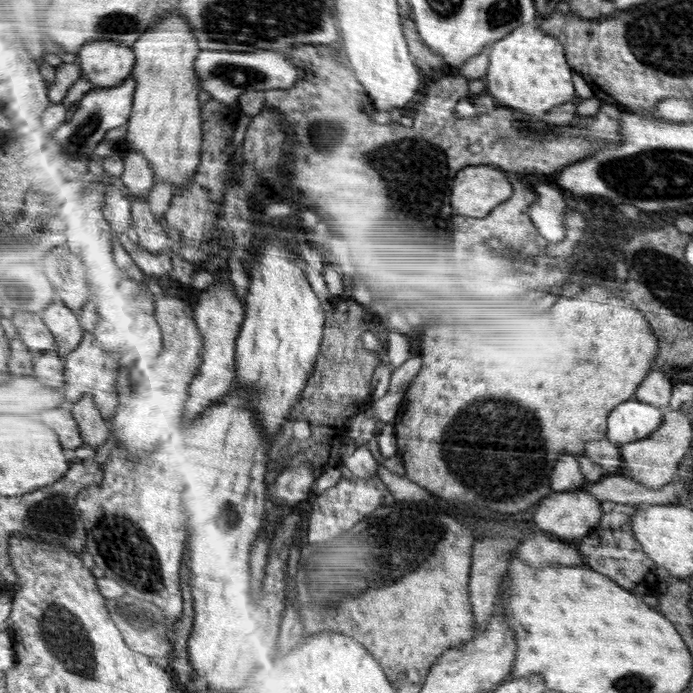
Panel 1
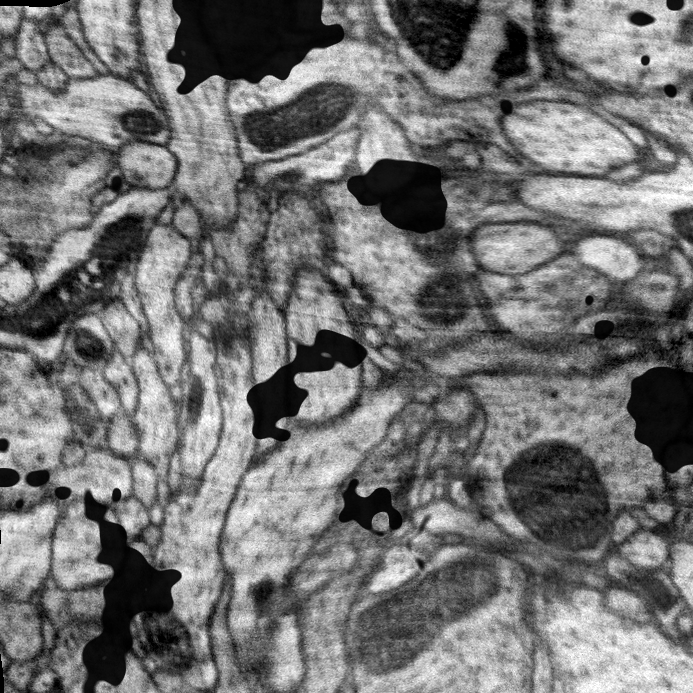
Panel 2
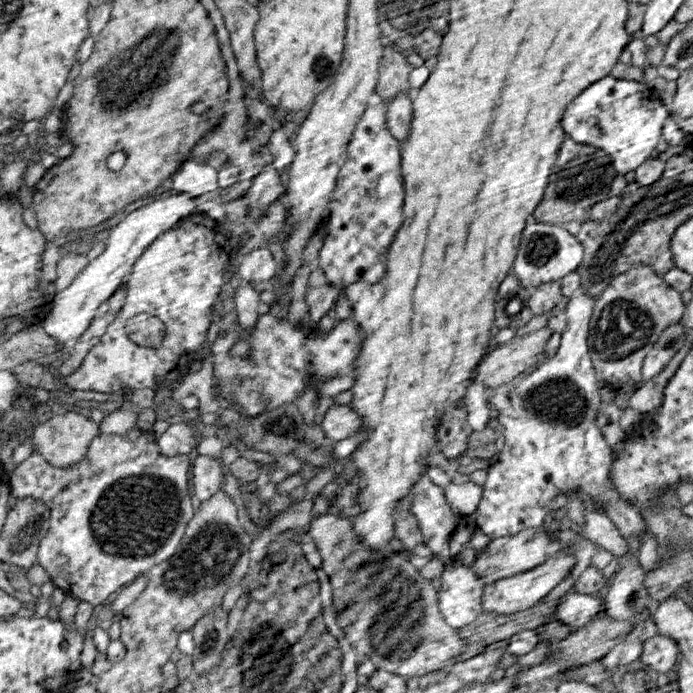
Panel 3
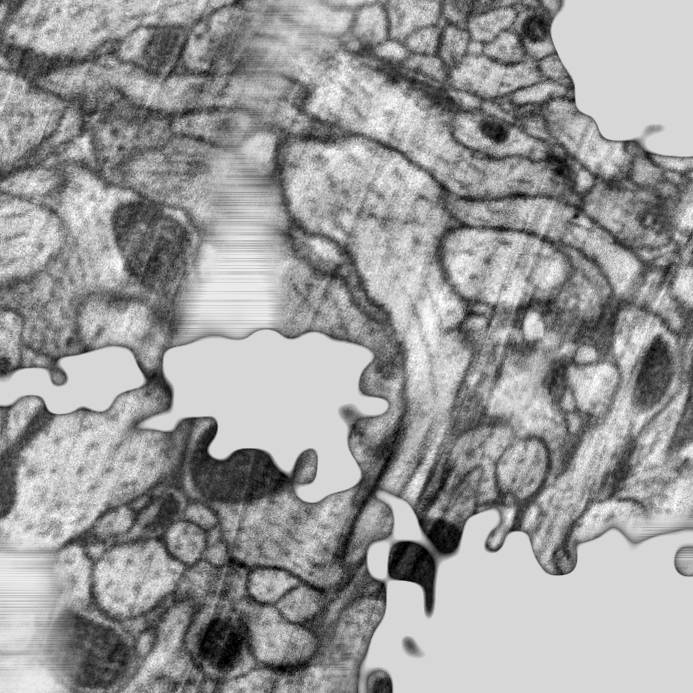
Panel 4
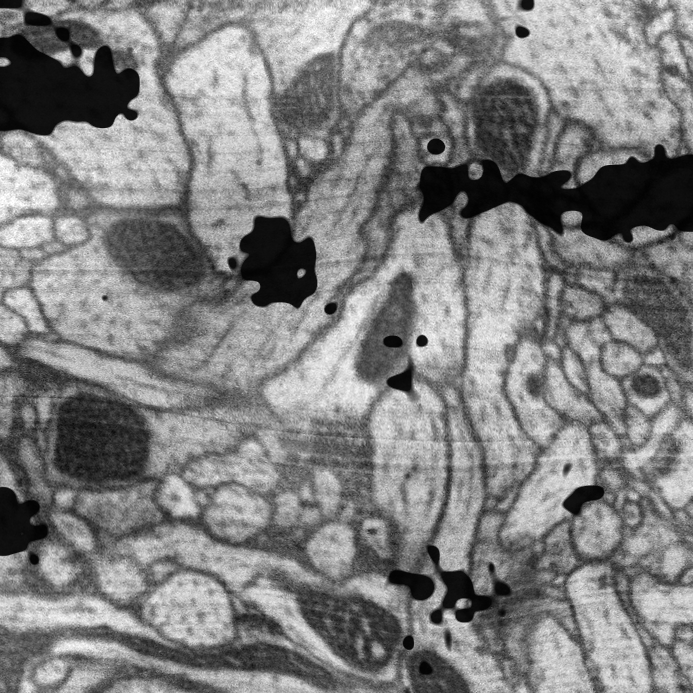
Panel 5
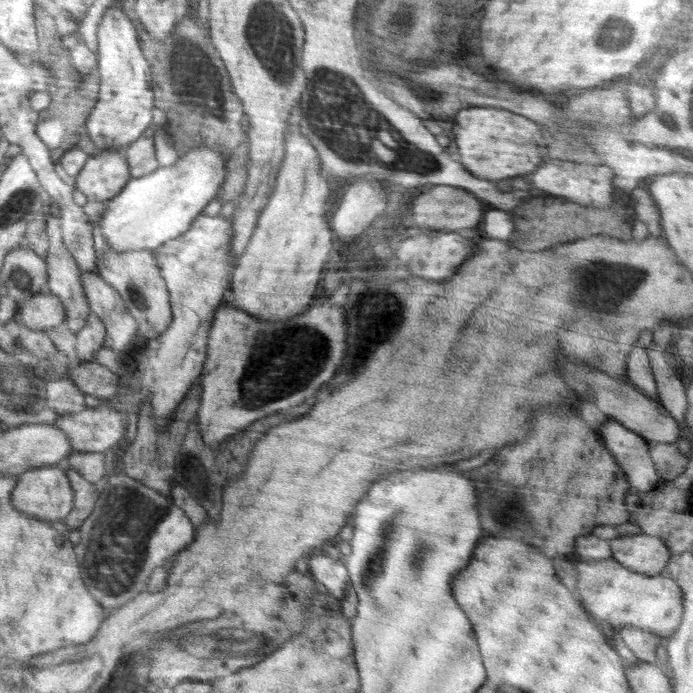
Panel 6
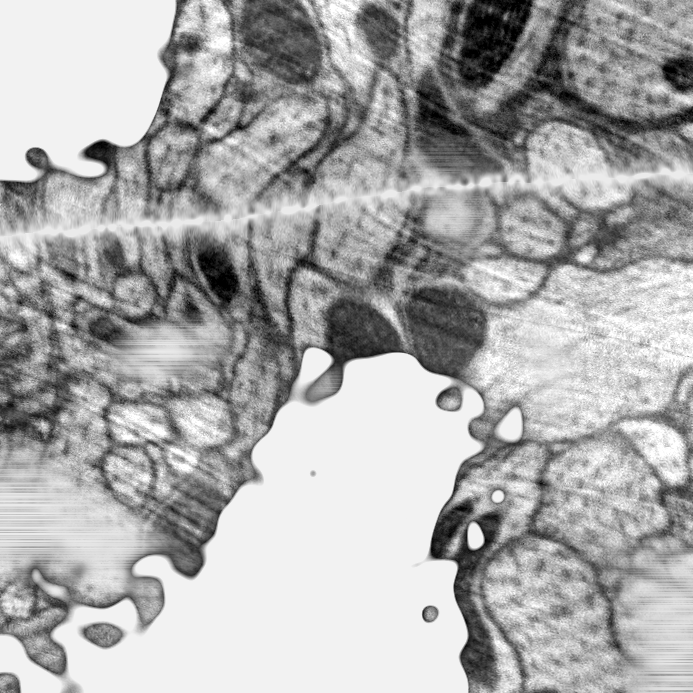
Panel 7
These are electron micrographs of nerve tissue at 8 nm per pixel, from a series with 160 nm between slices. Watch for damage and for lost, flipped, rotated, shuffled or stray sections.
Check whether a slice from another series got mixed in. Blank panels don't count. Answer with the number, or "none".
3

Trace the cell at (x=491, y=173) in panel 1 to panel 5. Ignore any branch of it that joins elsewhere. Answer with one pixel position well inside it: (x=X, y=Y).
(x=236, y=513)

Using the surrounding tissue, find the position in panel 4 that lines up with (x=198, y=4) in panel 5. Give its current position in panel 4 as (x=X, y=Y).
(x=15, y=311)

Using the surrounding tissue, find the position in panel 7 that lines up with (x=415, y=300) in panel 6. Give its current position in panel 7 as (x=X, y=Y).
(x=486, y=319)

